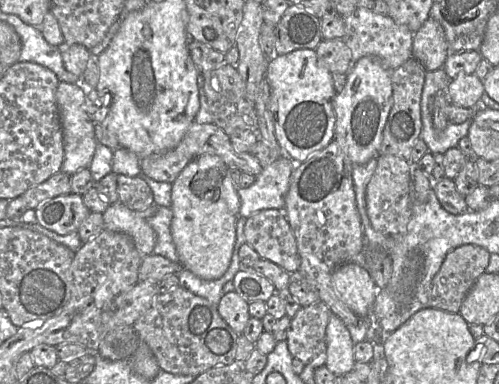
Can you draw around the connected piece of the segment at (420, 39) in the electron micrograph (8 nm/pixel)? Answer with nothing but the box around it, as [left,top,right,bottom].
[412,17,449,71]

